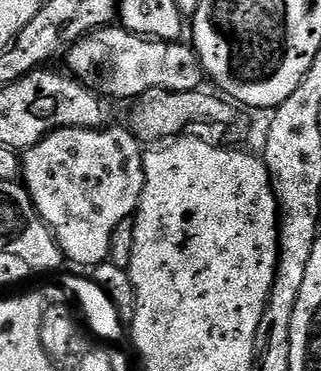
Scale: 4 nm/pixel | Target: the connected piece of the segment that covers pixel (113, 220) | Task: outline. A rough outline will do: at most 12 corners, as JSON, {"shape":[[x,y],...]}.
{"shape":[[64,127],[21,155],[35,209],[83,263],[136,214],[142,144]]}

